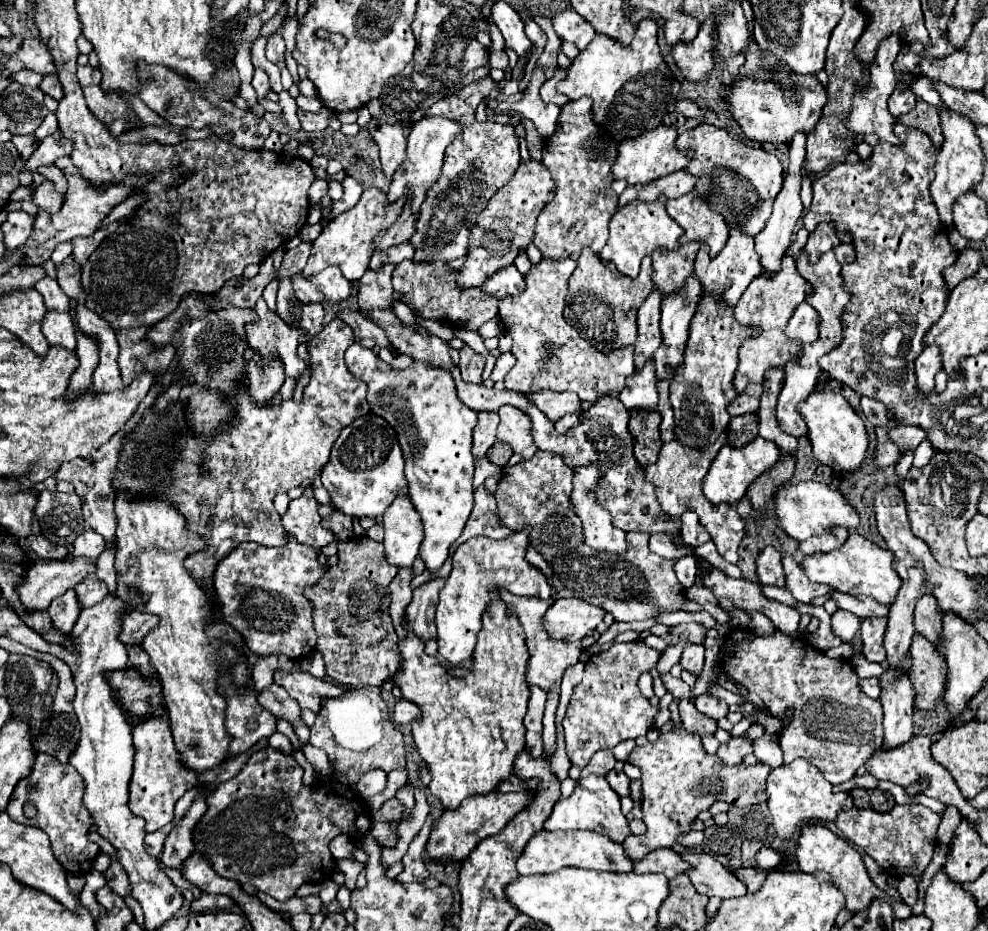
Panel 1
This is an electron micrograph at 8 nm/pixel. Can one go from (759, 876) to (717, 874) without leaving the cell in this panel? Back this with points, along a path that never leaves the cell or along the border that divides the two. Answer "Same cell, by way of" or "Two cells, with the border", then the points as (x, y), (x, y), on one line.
Two cells, with the border (734, 872), (734, 874), (739, 878), (739, 881), (743, 883), (744, 888), (746, 888), (746, 894)

